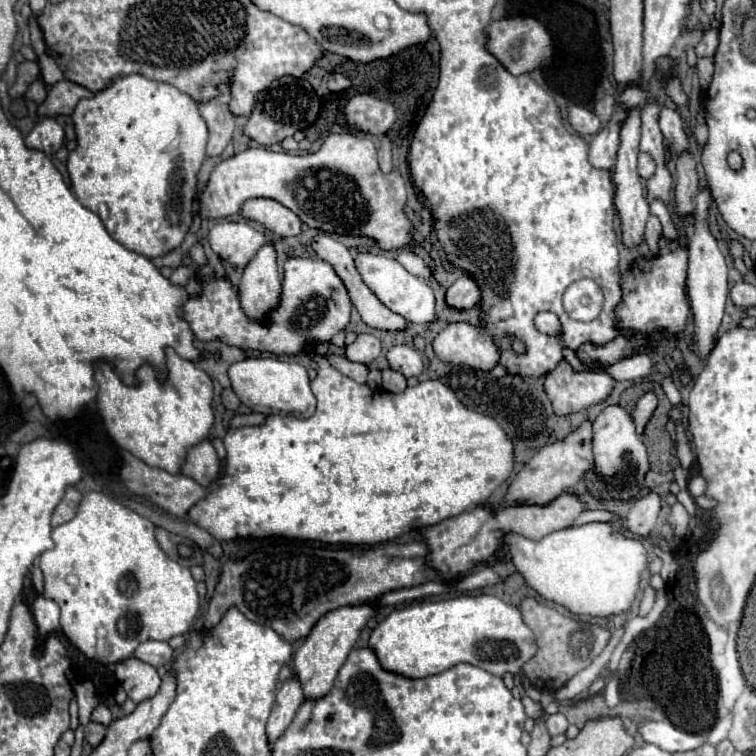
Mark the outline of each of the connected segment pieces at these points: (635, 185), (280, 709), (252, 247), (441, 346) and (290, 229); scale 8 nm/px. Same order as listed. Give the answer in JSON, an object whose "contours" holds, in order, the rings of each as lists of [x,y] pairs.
{"contours":[[[[634,108],[634,112],[630,112],[630,116],[626,116],[626,124],[622,124],[622,132],[620,132],[620,148],[618,148],[618,158],[616,158],[616,166],[614,166],[614,174],[612,174],[612,182],[616,188],[614,194],[614,204],[622,222],[622,244],[626,248],[636,248],[644,242],[644,226],[646,220],[650,216],[650,206],[644,198],[644,188],[640,184],[640,176],[636,172],[636,158],[640,154],[638,150],[638,142],[640,142],[640,112],[642,108]]],[[[292,674],[290,680],[286,680],[282,684],[282,688],[278,690],[272,714],[268,718],[268,726],[266,726],[266,734],[270,744],[288,728],[288,724],[292,722],[296,710],[300,708],[300,704],[304,702],[304,690],[302,684],[298,680],[296,674]]],[[[220,220],[208,234],[208,242],[212,250],[230,266],[244,268],[258,252],[258,248],[270,244],[274,240],[266,232],[258,232],[248,222],[232,222]]],[[[456,322],[434,338],[434,352],[450,364],[466,364],[490,372],[500,362],[500,350],[492,336],[474,324]]],[[[270,198],[246,200],[240,214],[246,220],[262,224],[264,228],[268,228],[270,232],[274,232],[278,236],[300,234],[300,218],[276,200],[270,200]]]]}

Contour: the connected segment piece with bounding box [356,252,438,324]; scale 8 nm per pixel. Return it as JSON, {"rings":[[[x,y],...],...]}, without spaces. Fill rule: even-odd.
{"rings":[[[362,252],[356,258],[356,268],[358,268],[362,280],[366,282],[366,286],[392,312],[402,314],[410,322],[418,322],[418,324],[430,324],[438,318],[436,316],[434,290],[424,280],[420,280],[418,276],[412,276],[410,272],[406,272],[404,266],[396,258],[390,258],[390,256],[384,256],[384,254],[366,254],[366,252]]]}

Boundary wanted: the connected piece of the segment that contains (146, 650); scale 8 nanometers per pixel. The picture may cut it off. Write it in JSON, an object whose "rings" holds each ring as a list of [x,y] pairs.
{"rings":[[[148,640],[148,642],[142,642],[134,656],[154,668],[160,668],[160,666],[166,666],[172,662],[174,658],[174,650],[170,648],[168,642],[158,642],[158,640]]]}

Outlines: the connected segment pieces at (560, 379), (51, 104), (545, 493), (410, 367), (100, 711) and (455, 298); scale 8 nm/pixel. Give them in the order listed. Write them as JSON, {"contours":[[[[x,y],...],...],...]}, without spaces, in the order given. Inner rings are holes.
{"contours":[[[[562,362],[558,368],[546,376],[546,394],[552,400],[554,412],[560,416],[578,412],[586,406],[604,402],[612,392],[614,380],[608,374],[596,372],[574,372],[568,362]]],[[[62,80],[54,86],[48,88],[48,96],[46,100],[38,106],[38,116],[40,118],[50,118],[50,116],[58,116],[58,114],[72,114],[76,102],[80,98],[90,98],[92,92],[88,92],[86,88]]],[[[586,420],[564,440],[546,444],[536,452],[536,456],[516,474],[514,482],[508,488],[504,504],[516,504],[516,502],[548,504],[564,490],[576,486],[590,472],[596,472],[596,468],[594,468],[594,454],[592,454],[592,422]]],[[[392,346],[386,352],[386,360],[394,372],[404,374],[406,378],[422,374],[422,358],[420,352],[410,346]]],[[[100,704],[100,706],[94,708],[94,712],[92,712],[92,720],[108,726],[108,724],[112,722],[112,714],[110,714],[110,710],[108,710],[104,704]]],[[[470,274],[460,276],[446,292],[446,302],[448,306],[454,306],[454,308],[472,308],[480,300],[482,300],[482,290]]]]}

